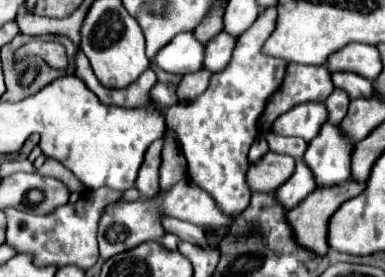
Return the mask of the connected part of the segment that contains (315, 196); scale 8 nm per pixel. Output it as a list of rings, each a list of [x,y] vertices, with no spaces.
[[[348,179],[344,185],[332,185],[332,187],[316,187],[300,205],[288,211],[288,221],[294,229],[296,241],[300,241],[306,249],[316,251],[316,253],[326,253],[328,251],[328,221],[334,215],[334,211],[348,199],[360,195],[366,189],[366,183]]]

